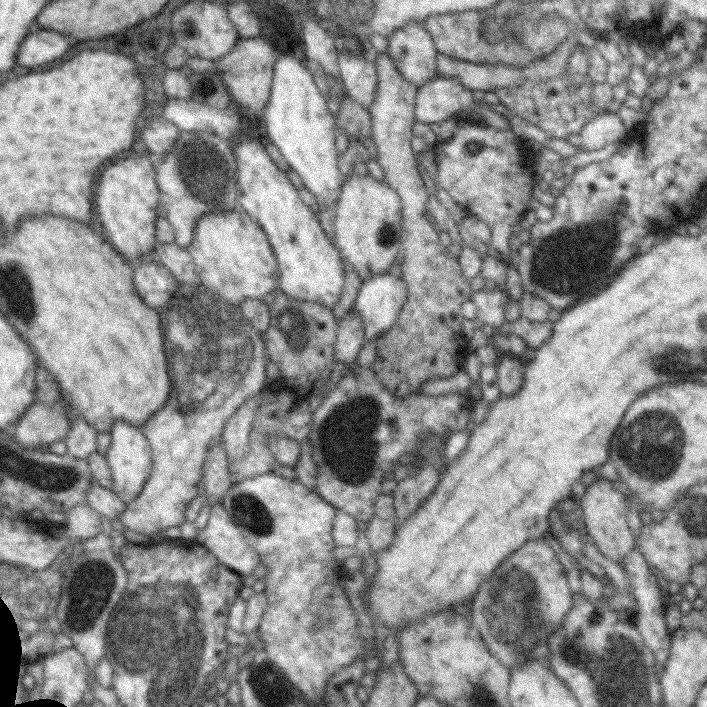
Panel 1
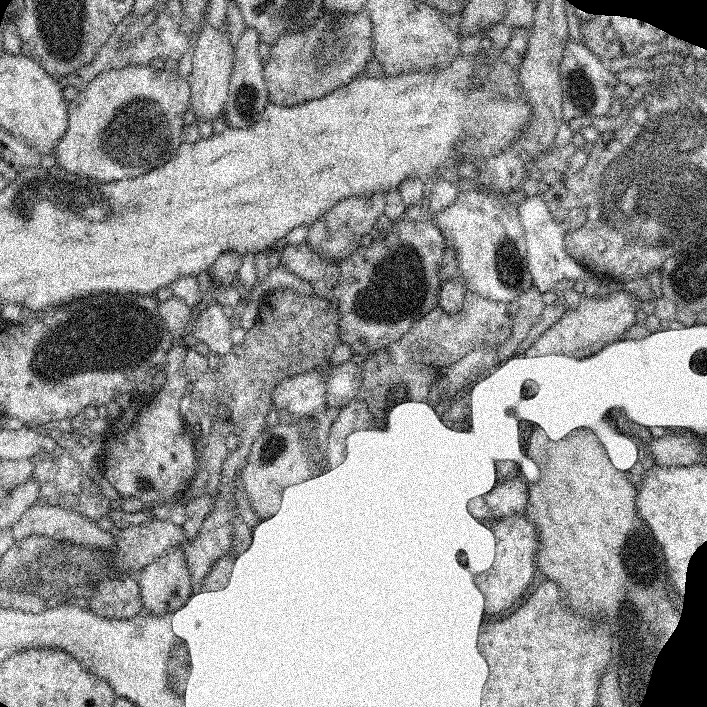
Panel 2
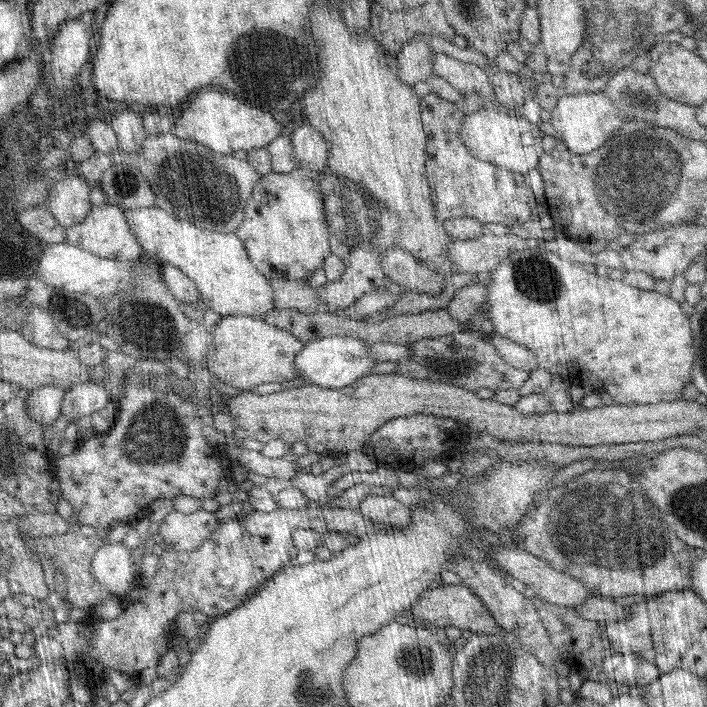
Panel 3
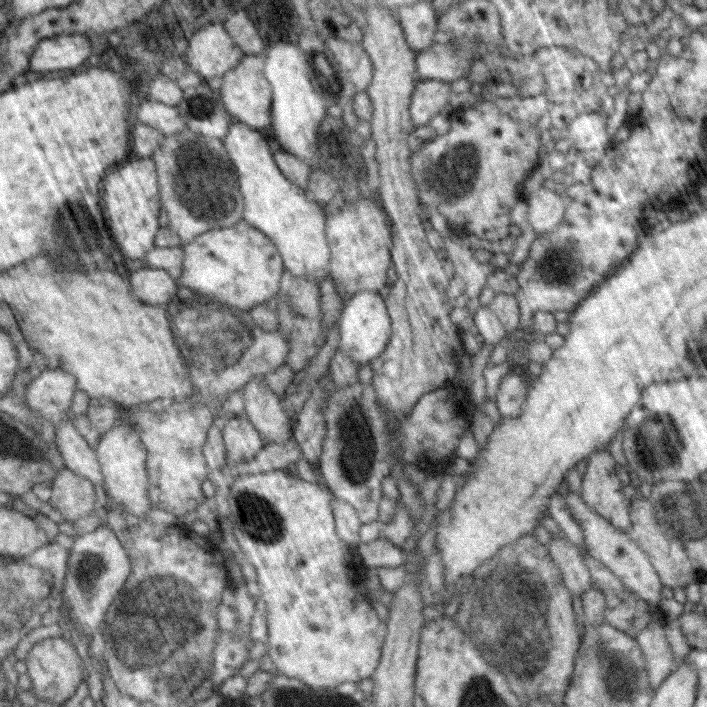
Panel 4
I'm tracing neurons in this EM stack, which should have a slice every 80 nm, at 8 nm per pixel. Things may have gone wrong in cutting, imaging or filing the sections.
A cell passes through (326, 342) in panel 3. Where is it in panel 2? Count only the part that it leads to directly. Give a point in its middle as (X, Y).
(301, 393)

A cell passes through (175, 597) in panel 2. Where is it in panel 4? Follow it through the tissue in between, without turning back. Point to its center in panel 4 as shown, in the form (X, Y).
(419, 21)

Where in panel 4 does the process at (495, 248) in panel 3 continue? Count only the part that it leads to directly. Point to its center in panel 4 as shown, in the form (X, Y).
(243, 441)

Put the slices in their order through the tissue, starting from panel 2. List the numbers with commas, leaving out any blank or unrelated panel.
2, 1, 4, 3

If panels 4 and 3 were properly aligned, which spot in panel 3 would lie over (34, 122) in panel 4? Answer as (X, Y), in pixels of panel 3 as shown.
(151, 16)

